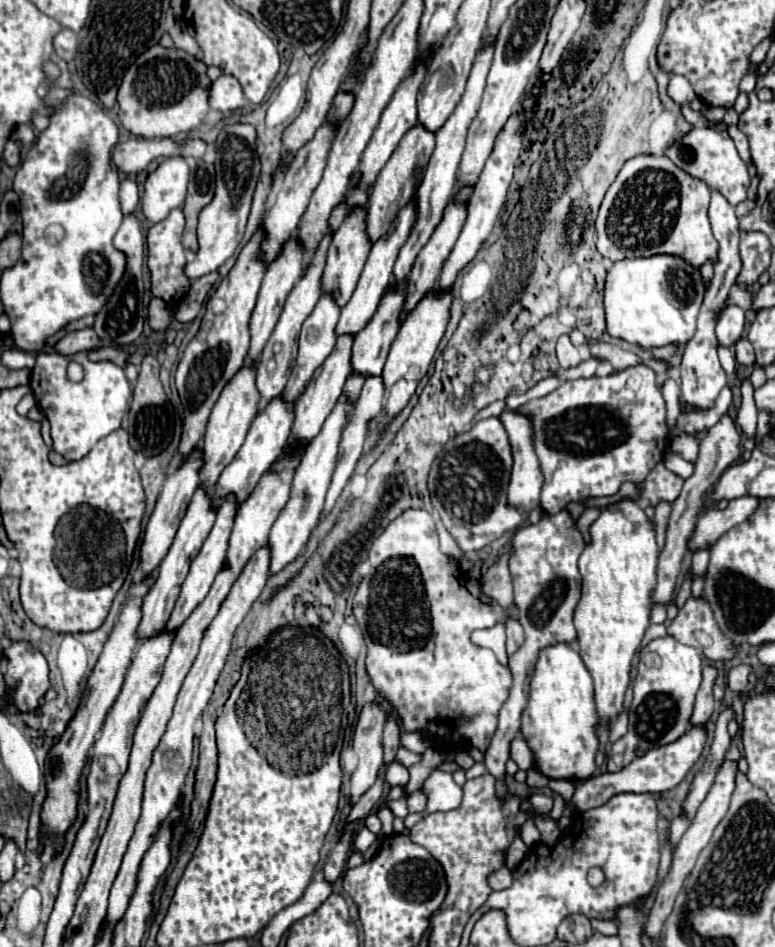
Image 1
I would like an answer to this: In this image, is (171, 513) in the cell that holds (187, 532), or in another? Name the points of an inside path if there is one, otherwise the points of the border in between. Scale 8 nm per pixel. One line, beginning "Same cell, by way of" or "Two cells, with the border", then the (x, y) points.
Two cells, with the border (154, 577), (162, 559), (166, 557), (174, 542), (178, 527), (188, 510), (188, 505), (190, 505), (195, 490), (199, 486)

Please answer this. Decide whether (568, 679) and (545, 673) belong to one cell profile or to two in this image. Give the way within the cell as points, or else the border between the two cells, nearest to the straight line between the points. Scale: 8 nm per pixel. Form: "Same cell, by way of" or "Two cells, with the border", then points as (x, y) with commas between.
Same cell, by way of (557, 677)

